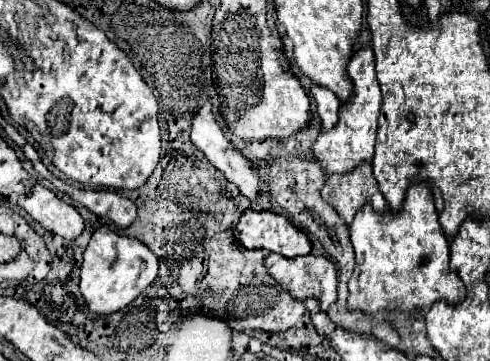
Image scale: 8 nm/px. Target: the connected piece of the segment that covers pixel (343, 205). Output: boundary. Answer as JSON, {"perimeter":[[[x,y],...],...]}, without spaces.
{"perimeter":[[[367,162],[347,176],[335,174],[327,178],[321,190],[321,196],[323,196],[323,202],[331,204],[337,210],[345,226],[351,226],[355,214],[365,204],[371,204],[375,212],[381,212],[387,208],[387,202],[377,186],[377,180],[373,178],[371,164]]]}

